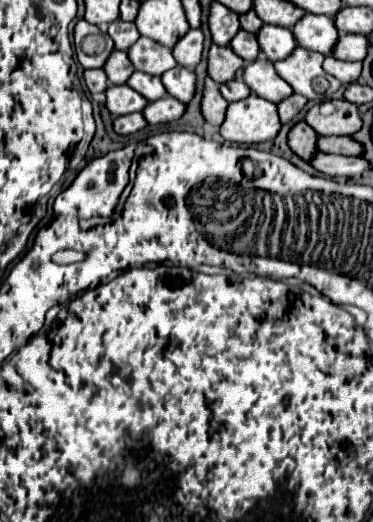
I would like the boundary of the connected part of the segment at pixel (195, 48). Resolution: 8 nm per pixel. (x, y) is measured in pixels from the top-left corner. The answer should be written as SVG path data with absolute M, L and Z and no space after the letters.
M190 29L172 49L172 55L176 57L178 65L192 69L200 63L202 59L202 43L204 43L204 35L200 29Z

